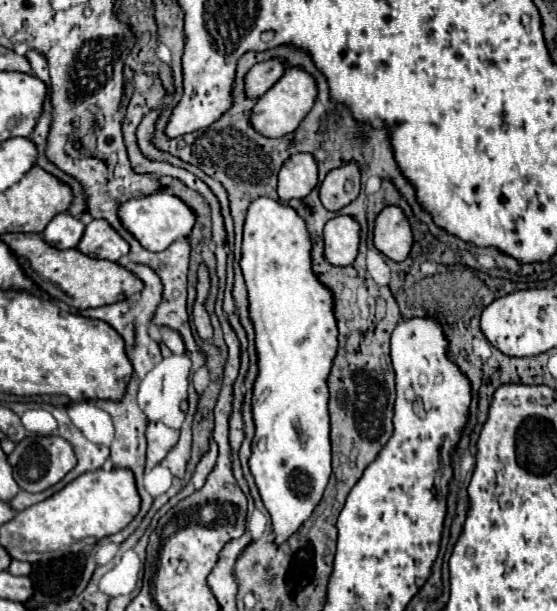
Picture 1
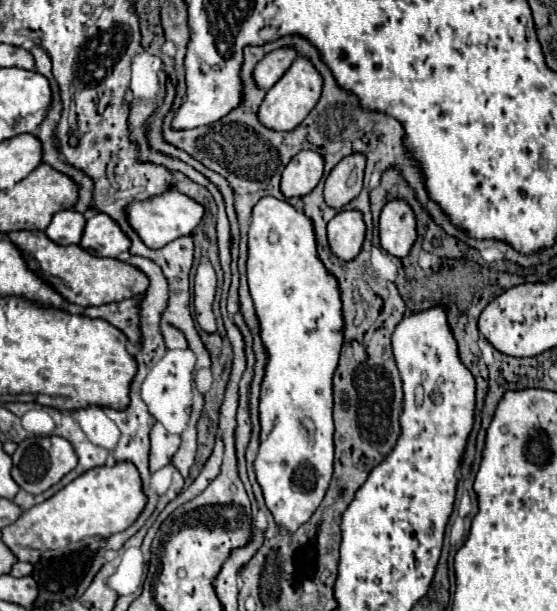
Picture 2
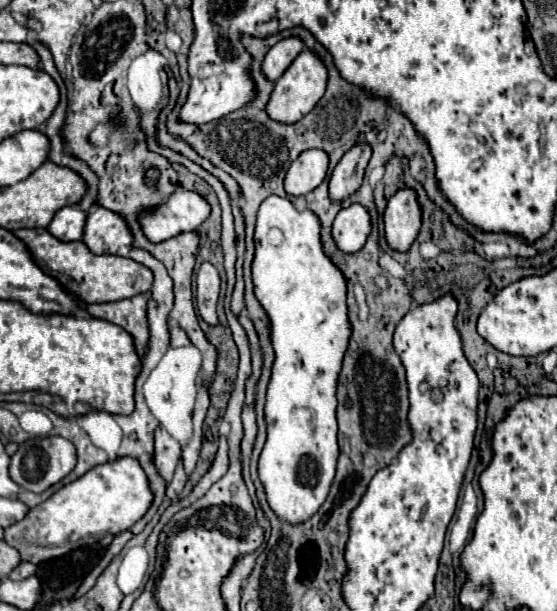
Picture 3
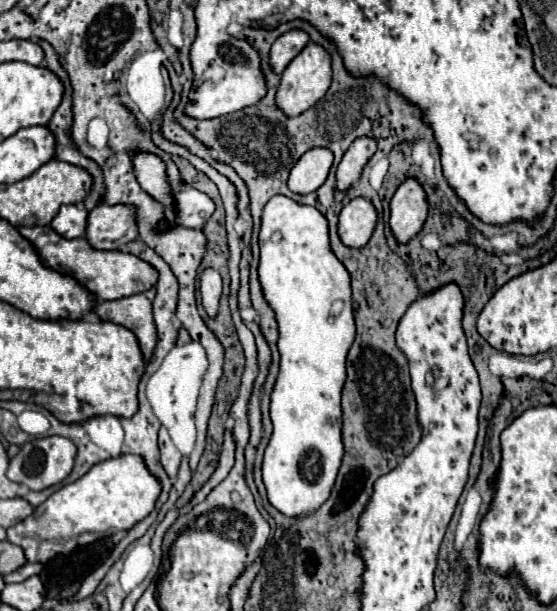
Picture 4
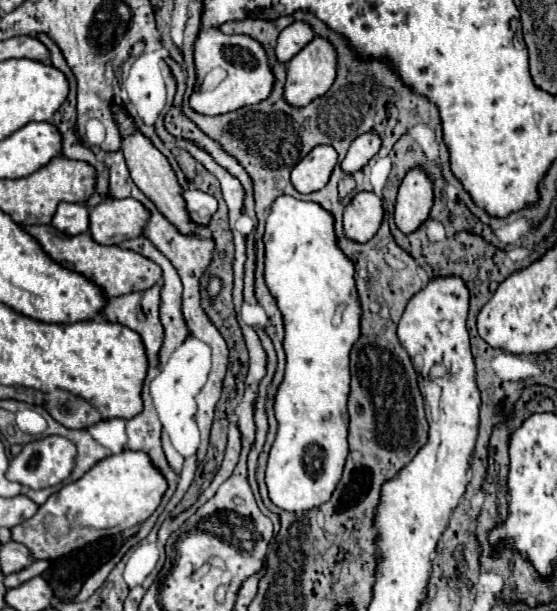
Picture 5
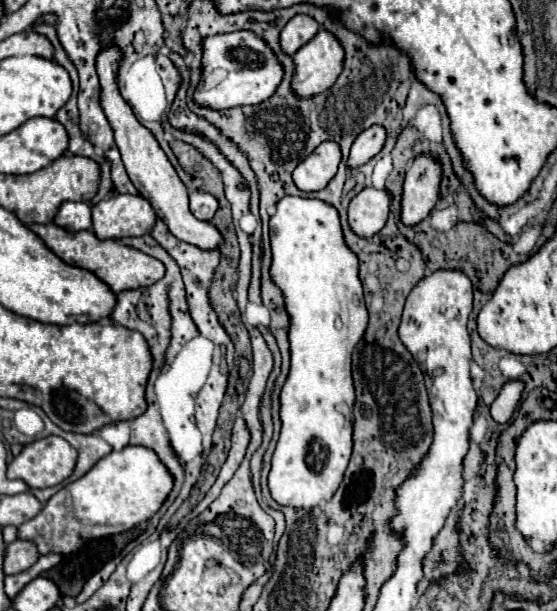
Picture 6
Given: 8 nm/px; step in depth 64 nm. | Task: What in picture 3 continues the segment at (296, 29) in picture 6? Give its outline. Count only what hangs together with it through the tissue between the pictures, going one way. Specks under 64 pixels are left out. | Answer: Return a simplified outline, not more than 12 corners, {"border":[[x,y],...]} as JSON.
{"border":[[298,36],[268,50],[262,64],[266,78],[278,80],[302,50]]}

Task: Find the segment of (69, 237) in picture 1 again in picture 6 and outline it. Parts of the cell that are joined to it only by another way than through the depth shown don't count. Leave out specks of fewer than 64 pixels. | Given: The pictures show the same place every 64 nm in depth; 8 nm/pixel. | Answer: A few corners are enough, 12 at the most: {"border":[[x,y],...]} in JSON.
{"border":[[64,202],[54,222],[68,232],[90,230],[86,202]]}

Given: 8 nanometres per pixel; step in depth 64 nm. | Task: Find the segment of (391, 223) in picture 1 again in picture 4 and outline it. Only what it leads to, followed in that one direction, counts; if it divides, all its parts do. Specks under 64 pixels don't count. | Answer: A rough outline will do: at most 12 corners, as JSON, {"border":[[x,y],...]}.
{"border":[[408,178],[390,202],[398,242],[416,236],[428,216],[428,198]]}

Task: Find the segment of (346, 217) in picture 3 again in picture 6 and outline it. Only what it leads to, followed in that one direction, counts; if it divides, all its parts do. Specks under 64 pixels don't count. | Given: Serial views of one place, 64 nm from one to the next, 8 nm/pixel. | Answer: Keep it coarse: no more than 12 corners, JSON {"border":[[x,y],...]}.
{"border":[[368,186],[348,206],[358,236],[374,236],[388,220],[392,194]]}

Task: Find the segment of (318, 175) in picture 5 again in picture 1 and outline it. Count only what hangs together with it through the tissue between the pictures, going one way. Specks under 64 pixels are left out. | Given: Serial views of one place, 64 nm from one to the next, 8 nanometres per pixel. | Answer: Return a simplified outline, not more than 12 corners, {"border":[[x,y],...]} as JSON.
{"border":[[290,156],[278,174],[282,202],[318,184],[316,158]]}

